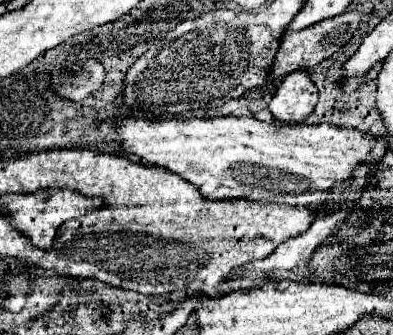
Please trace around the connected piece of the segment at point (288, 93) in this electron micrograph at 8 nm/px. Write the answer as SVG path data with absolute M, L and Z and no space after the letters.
M300 69L284 77L282 85L276 89L276 95L270 101L270 111L278 123L300 123L310 117L314 105L318 103L316 85L310 81L308 73Z

